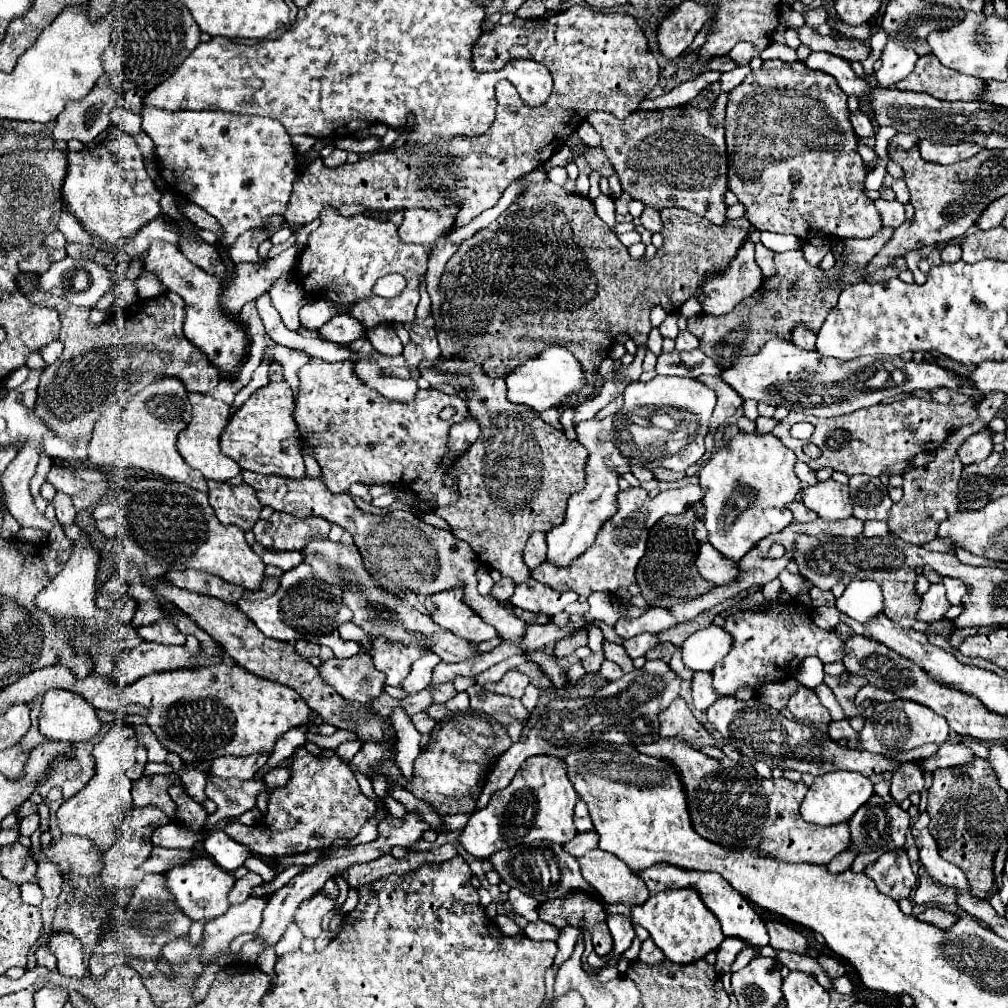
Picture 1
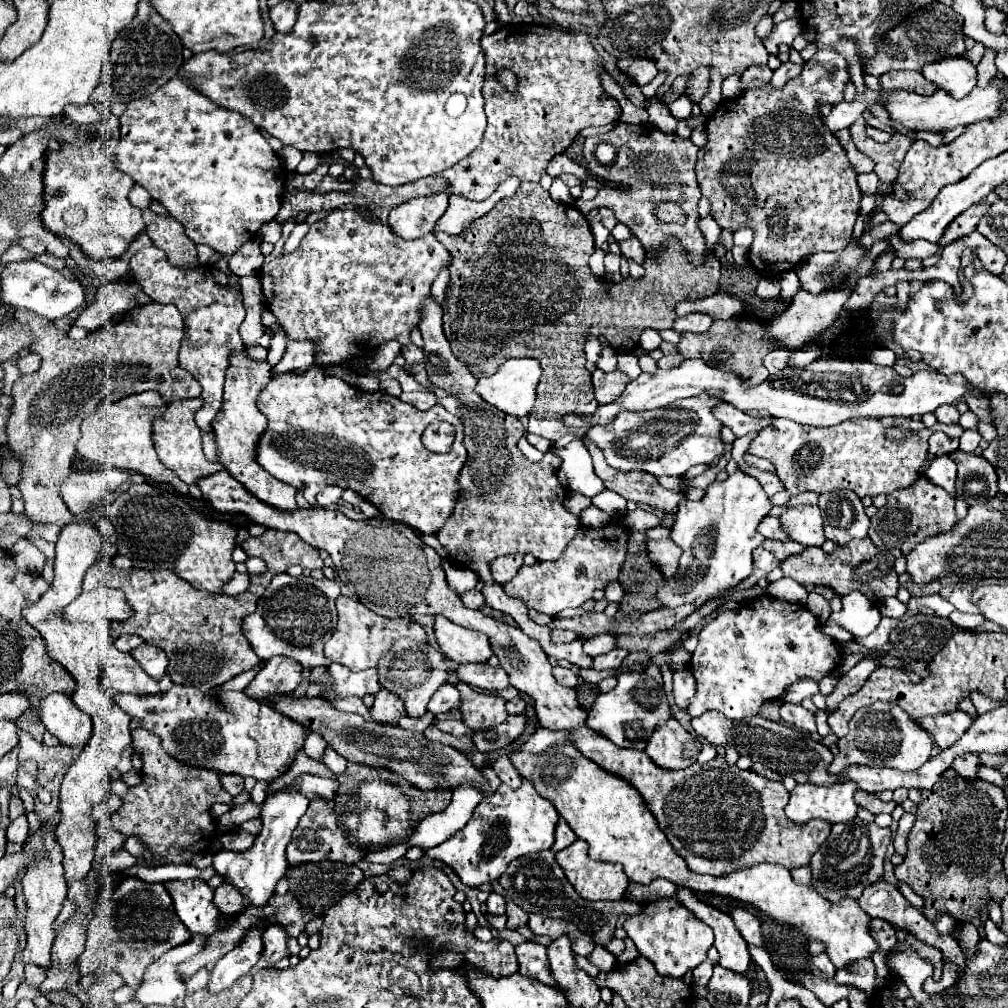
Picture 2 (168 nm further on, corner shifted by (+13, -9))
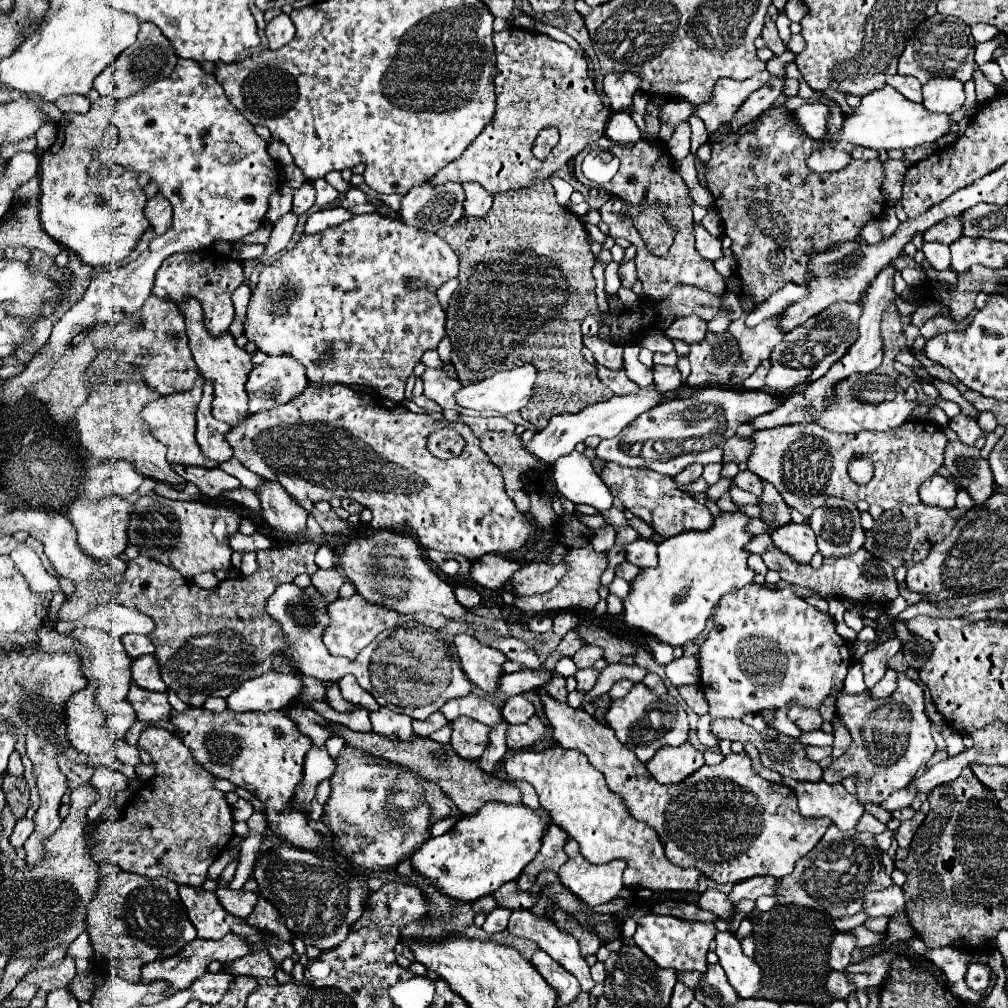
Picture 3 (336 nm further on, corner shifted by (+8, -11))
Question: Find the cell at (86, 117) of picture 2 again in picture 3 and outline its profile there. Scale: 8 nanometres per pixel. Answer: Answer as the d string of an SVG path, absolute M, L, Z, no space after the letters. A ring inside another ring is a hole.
M61 96L55 106L61 112L87 112L89 110L89 98L87 96Z

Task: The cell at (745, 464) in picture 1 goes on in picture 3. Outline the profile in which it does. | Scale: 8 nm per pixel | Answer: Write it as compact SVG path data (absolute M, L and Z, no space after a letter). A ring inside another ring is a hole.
M737 510L735 514L723 514L721 518L715 518L713 528L705 532L683 532L679 536L663 540L657 548L657 556L659 556L657 566L641 568L639 574L629 582L629 594L623 598L625 624L633 630L651 634L659 642L669 646L683 646L685 642L699 638L699 634L705 630L705 624L715 604L725 594L735 592L753 582L755 572L747 566L749 552L745 550L745 544L751 540L751 536L745 532L747 522L749 518Z

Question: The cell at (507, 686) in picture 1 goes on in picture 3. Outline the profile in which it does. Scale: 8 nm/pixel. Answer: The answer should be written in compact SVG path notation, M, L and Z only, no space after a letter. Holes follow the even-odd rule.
M503 720L499 726L495 726L493 730L491 730L491 742L489 742L489 746L485 748L485 752L483 752L483 756L481 756L481 760L479 760L479 766L481 766L481 770L485 770L485 772L489 772L489 774L495 774L495 764L503 758L503 754L507 752L507 744L505 744L505 730L507 730L507 722Z

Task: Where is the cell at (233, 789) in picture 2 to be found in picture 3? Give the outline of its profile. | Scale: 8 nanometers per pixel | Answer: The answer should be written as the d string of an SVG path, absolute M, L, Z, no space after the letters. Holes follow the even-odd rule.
M237 800L233 806L233 818L237 820L237 822L245 822L249 816L251 816L251 812L253 812L253 806L247 802L247 800ZM237 808L237 810L235 810Z

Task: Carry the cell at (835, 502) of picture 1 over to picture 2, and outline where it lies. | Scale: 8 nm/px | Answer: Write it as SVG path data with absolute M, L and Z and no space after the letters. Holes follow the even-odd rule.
M802 504L786 508L780 516L782 528L790 534L794 542L804 546L824 544L824 520L820 518L820 508L816 504Z

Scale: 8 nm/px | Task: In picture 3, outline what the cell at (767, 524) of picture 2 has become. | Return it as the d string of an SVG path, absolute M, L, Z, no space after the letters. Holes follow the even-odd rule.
M769 534L753 536L753 540L749 542L749 552L751 552L751 554L763 554L763 552L767 552L769 548L773 548L773 542L771 542L771 536L769 536Z

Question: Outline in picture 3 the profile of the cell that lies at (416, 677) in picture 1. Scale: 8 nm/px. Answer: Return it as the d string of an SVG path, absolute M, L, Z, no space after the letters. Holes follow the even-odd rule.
M381 708L371 714L373 732L387 736L387 738L399 738L399 740L411 740L411 718L407 714L395 714L389 708Z

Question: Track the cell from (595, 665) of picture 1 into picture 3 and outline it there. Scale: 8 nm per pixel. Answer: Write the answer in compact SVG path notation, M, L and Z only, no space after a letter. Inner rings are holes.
M555 674L555 678L547 684L547 688L545 688L545 692L549 694L549 696L553 696L557 702L565 702L567 700L567 690L565 690L565 678L563 676L559 676L559 674Z

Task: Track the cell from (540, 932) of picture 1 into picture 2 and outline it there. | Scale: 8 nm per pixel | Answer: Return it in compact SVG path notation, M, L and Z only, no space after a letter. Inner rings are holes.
M522 942L516 946L516 956L520 964L520 974L538 980L546 986L556 986L556 982L550 976L548 970L548 956L546 956L546 946L540 946L536 942Z

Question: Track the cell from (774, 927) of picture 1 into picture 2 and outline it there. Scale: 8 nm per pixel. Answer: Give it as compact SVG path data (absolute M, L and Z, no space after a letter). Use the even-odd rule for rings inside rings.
M736 908L730 912L736 928L740 930L740 934L744 936L744 940L750 944L750 946L764 946L764 936L762 936L762 930L760 930L760 922L750 914L746 912L744 908Z

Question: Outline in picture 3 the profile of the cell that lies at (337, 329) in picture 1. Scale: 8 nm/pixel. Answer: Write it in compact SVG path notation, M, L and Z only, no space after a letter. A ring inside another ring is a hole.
M277 356L277 358L267 358L263 364L257 364L245 384L245 392L249 396L249 414L257 414L263 410L269 410L277 404L287 404L293 400L293 396L299 396L305 388L309 386L309 380L305 376L305 368L293 360L291 356Z

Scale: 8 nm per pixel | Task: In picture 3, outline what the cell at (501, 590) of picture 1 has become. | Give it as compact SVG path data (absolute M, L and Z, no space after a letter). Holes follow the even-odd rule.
M457 586L455 588L455 598L465 608L473 608L473 606L477 606L481 602L481 594L477 590L469 588L469 586Z

